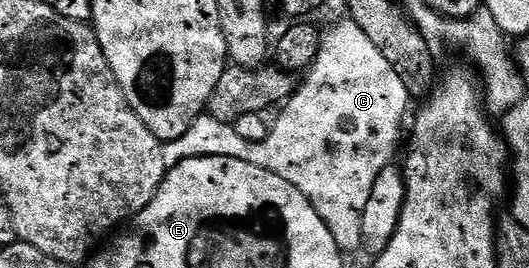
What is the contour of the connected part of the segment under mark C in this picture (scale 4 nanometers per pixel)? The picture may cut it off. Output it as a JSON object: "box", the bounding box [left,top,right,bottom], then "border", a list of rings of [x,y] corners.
{"box":[163,20,411,252],"border":[[[352,20],[344,21],[339,23],[338,26],[331,27],[329,31],[327,29],[324,31],[317,63],[304,75],[304,78],[306,77],[305,82],[303,78],[303,81],[290,96],[289,101],[280,107],[279,113],[281,115],[275,120],[272,119],[269,135],[262,142],[245,142],[242,137],[236,135],[236,130],[232,124],[202,116],[195,120],[195,124],[191,124],[191,128],[187,128],[187,132],[183,132],[183,136],[179,136],[179,140],[171,140],[164,143],[163,160],[166,167],[170,167],[178,166],[184,158],[231,156],[235,160],[247,160],[247,164],[255,164],[259,168],[267,168],[267,172],[275,172],[275,176],[283,176],[283,180],[287,180],[287,184],[299,188],[299,192],[303,192],[303,196],[307,196],[307,200],[315,208],[315,212],[319,212],[319,216],[325,221],[327,228],[331,228],[331,236],[335,236],[335,244],[339,244],[342,252],[349,252],[349,250],[357,252],[361,249],[360,229],[367,200],[371,197],[375,180],[379,178],[379,174],[394,161],[393,157],[397,154],[397,141],[401,138],[401,121],[405,118],[405,109],[411,105],[411,99],[407,88],[403,88],[403,80],[399,80],[399,72],[395,72],[395,68],[391,68],[391,64],[387,64],[387,59],[383,57],[383,52],[379,52],[377,45],[371,40],[367,40],[367,35],[363,33],[363,28],[359,28]]]}

